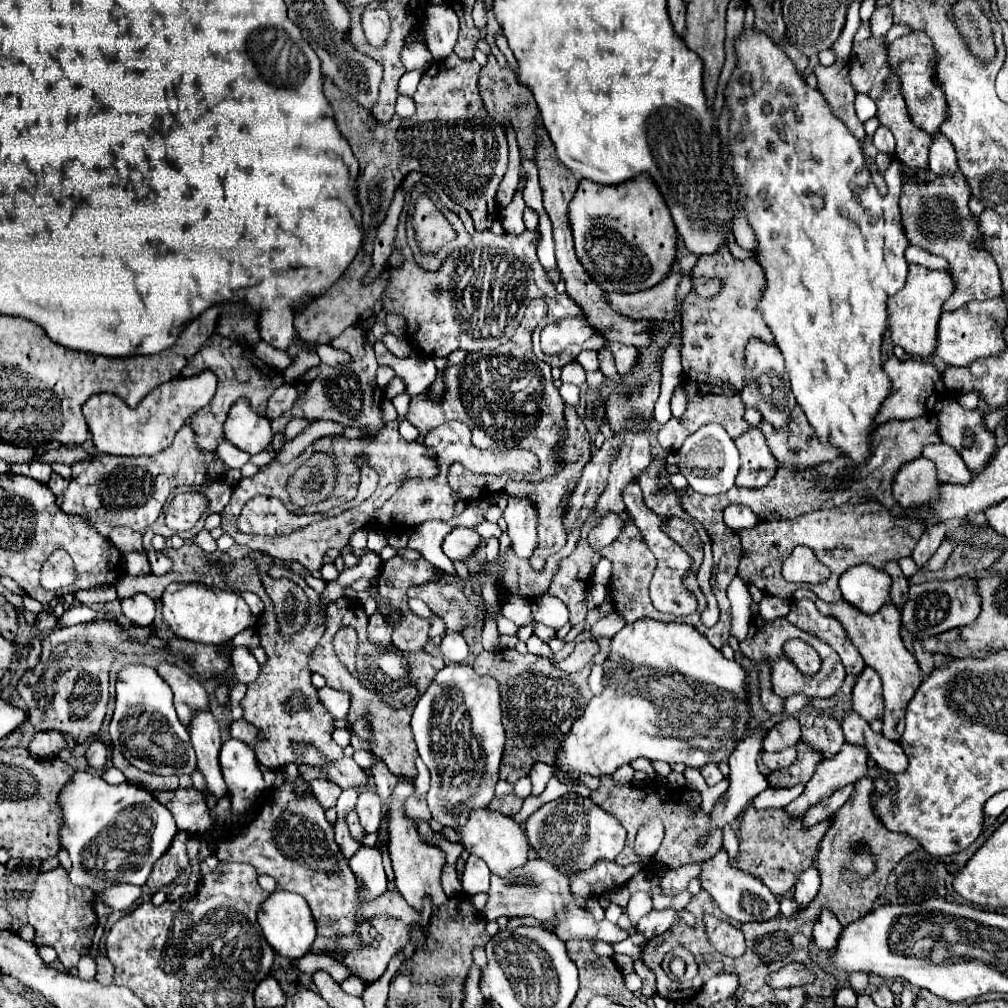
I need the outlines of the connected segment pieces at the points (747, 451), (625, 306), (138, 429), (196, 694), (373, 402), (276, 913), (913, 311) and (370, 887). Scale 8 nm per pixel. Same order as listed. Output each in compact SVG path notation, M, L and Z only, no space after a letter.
M752 428L738 436L736 446L740 450L740 470L736 476L738 486L746 488L762 488L776 472L776 458L768 450L766 438L760 430Z
M676 266L660 284L636 292L636 294L606 294L608 306L616 308L618 314L634 320L634 318L662 318L674 320L674 300L676 300L676 286L680 282L680 268Z
M204 370L202 374L190 378L176 378L174 382L164 384L162 388L148 394L136 410L130 408L120 396L102 392L90 396L88 402L82 406L82 412L98 452L112 456L152 456L172 444L180 426L186 424L186 420L202 406L210 404L214 392L216 374Z
M160 662L156 666L156 672L172 688L172 692L174 692L174 708L176 708L178 718L180 718L180 722L184 726L188 726L194 712L208 710L208 694L198 684L196 678L188 676L182 668L178 668L172 662Z
M346 330L342 336L334 338L334 342L330 344L334 350L344 350L350 354L350 366L342 366L342 364L320 364L316 368L310 368L306 374L302 374L296 382L294 388L298 390L298 398L294 402L294 406L290 408L290 412L282 414L280 418L272 420L272 430L282 432L286 428L286 424L290 422L292 416L302 416L308 420L336 420L342 422L346 426L368 426L368 428L378 428L382 418L380 418L380 406L382 406L382 398L384 392L378 388L376 384L376 370L378 370L378 362L374 356L374 348L372 354L368 354L366 346L366 332L364 330Z
M276 890L272 892L266 902L258 910L258 924L262 926L266 942L276 950L276 954L284 958L302 958L304 954L310 952L310 946L314 942L316 930L314 930L314 918L312 912L306 904L306 900L294 892L286 890Z
M910 264L908 280L900 292L888 298L888 330L894 346L902 346L906 354L930 356L936 346L936 326L946 296L954 292L954 280L946 270L926 270L924 266Z
M378 844L374 846L360 846L356 854L350 858L350 868L356 874L358 882L366 890L362 898L376 898L386 890L388 878L384 872L382 850Z

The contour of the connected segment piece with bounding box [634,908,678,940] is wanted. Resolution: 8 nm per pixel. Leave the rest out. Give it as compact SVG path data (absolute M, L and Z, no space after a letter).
M652 910L650 914L646 914L642 920L638 920L638 924L634 926L636 928L636 932L638 934L642 934L646 940L650 940L650 938L654 938L654 936L660 936L660 934L664 934L668 928L670 928L670 924L674 922L674 918L678 916L678 912L674 912L674 910L662 910L662 912L656 912L656 910Z

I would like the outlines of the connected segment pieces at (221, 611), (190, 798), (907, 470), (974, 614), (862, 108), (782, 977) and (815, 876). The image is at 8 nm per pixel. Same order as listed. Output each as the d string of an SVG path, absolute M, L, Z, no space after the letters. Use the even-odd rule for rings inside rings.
M176 582L170 584L162 594L162 616L170 624L170 630L184 640L196 642L196 644L224 644L232 640L238 632L248 628L254 622L254 616L244 602L234 592L226 592L212 586L196 584L196 582Z
M176 788L170 792L154 792L154 796L174 814L178 830L192 834L208 834L212 830L210 808L206 808L206 800L200 798L198 790Z
M924 456L906 462L894 476L892 494L902 508L932 502L938 496L938 478L934 462Z
M958 578L952 582L924 582L910 586L906 606L902 606L902 624L914 638L922 640L958 626L968 626L978 618L978 614L980 602L972 578Z
M858 94L856 96L856 114L858 114L860 122L866 122L868 118L872 118L876 114L876 104L868 96Z
M788 964L782 970L774 972L768 978L770 986L774 988L788 988L788 986L802 986L812 982L812 972L808 968L804 968L802 964Z
M812 866L804 874L800 874L800 878L798 878L796 886L794 886L794 898L796 898L798 906L800 908L806 908L816 898L818 888L820 888L820 874Z

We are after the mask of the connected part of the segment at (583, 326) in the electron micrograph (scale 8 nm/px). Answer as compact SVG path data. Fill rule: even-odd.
M560 320L546 324L542 330L542 352L554 356L568 344L582 344L592 334L592 328L582 320Z

